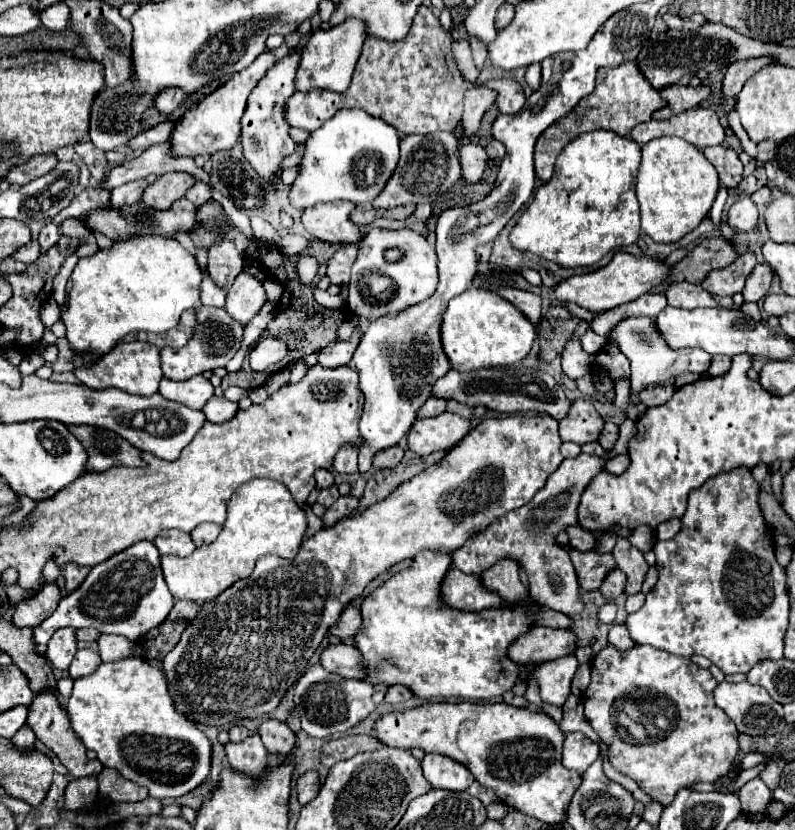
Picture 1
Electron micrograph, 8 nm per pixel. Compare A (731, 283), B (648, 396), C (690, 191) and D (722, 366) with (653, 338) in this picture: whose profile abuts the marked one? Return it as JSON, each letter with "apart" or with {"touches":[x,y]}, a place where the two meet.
{"A":"apart","B":{"touches":[650,386]},"C":"apart","D":{"touches":[708,366]}}

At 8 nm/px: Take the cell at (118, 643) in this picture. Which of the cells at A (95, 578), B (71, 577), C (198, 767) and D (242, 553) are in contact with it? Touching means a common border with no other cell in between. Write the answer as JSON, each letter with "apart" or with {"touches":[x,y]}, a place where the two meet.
{"A":{"touches":[120,636]},"B":"apart","C":{"touches":[117,661]},"D":"apart"}

